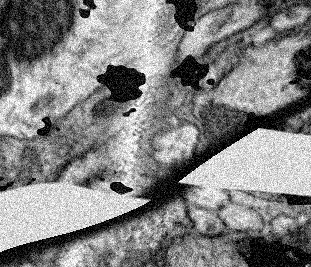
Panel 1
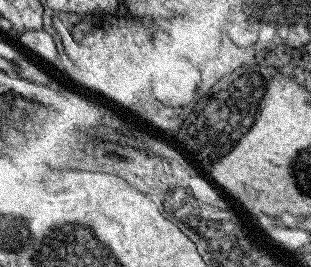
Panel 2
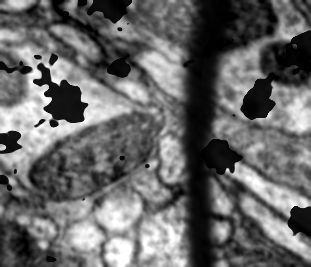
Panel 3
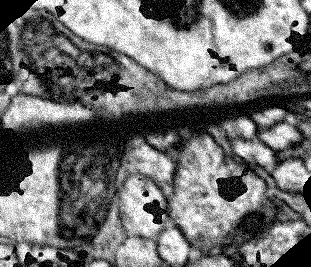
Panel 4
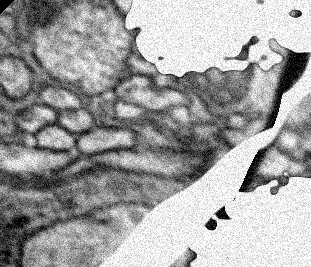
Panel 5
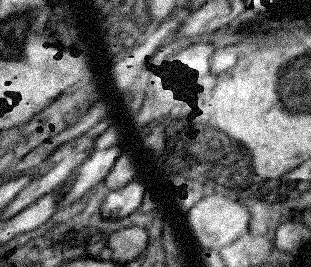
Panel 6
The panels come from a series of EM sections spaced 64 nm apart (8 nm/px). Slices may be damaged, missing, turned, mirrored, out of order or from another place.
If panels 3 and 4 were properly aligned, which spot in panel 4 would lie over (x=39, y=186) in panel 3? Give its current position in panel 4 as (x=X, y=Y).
(x=72, y=238)

